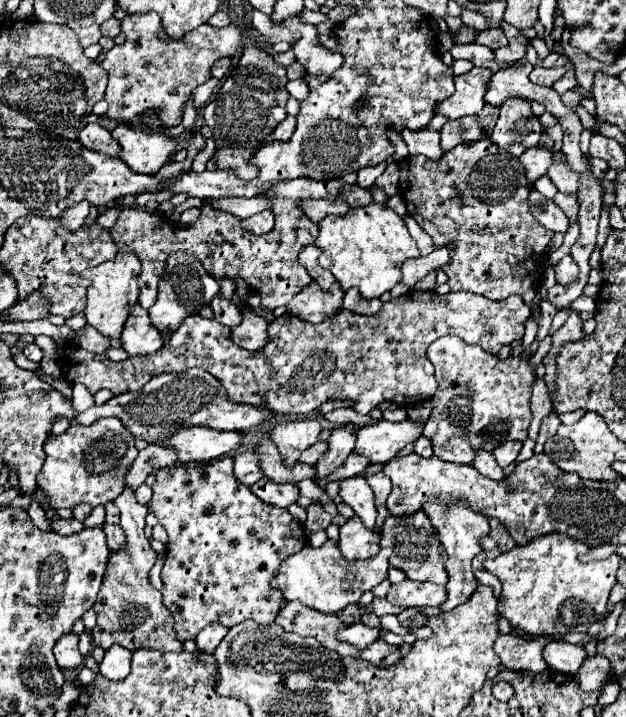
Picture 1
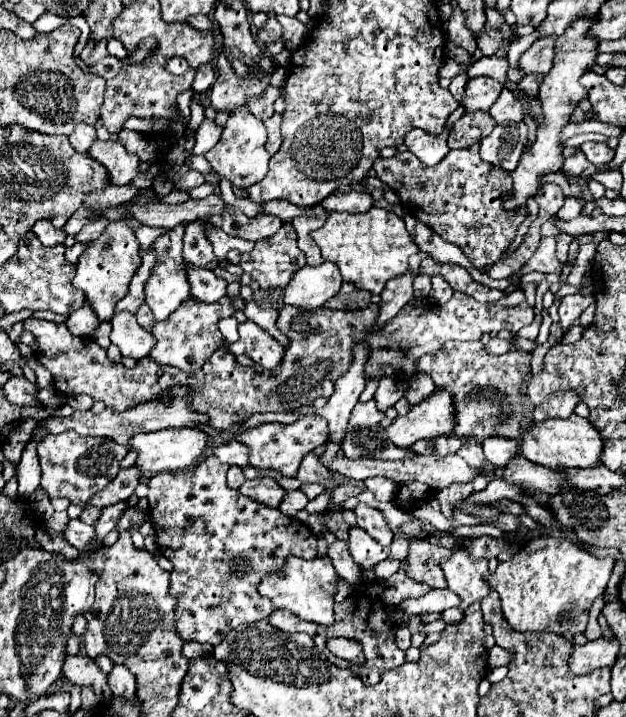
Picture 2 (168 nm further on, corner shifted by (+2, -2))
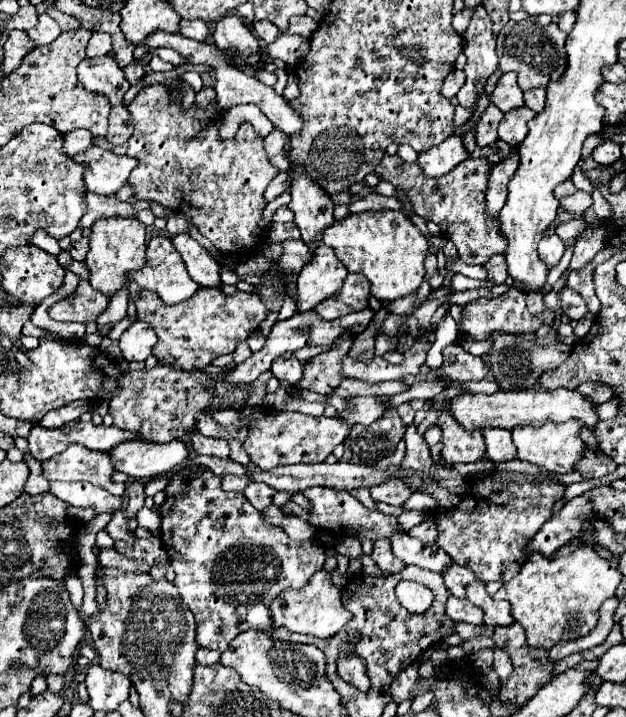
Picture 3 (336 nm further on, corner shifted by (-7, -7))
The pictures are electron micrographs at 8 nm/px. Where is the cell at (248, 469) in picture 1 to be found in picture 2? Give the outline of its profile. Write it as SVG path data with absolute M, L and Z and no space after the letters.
M230 466L230 470L228 470L228 486L234 488L234 490L238 490L244 482L246 482L246 478L244 478L244 474L242 474L242 468Z

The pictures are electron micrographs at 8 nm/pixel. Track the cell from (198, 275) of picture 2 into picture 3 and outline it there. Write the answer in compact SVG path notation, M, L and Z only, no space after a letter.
M187 233L183 235L175 235L173 237L173 247L181 253L187 271L191 275L191 279L199 285L199 287L215 287L221 289L221 267L219 263L207 253L205 247L201 247L195 239L191 239Z

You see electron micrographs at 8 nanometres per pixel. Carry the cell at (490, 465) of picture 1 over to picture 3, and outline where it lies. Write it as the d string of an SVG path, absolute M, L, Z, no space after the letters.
M447 401L439 409L439 427L443 429L441 455L449 463L475 463L485 457L485 443L481 431L467 433L447 413Z

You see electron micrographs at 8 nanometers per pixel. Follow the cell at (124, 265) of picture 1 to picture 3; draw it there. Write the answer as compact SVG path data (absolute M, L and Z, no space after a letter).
M111 217L111 219L99 219L91 227L91 247L87 253L87 269L89 269L89 283L97 291L103 291L103 295L113 297L121 289L127 287L127 271L139 271L145 267L145 251L147 251L147 233L145 225L137 219L123 219L123 217Z

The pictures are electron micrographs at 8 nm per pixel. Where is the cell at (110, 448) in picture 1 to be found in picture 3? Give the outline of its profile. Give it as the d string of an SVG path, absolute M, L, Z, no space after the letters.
M71 443L63 453L43 461L47 481L89 481L113 495L123 495L125 485L111 481L113 473L115 467L109 453L87 451L87 447L79 447L77 443Z

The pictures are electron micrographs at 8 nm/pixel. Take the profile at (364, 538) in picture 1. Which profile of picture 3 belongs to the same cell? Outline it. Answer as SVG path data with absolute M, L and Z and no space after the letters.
M377 539L373 543L371 559L377 563L377 567L381 571L389 571L389 573L399 573L405 567L405 563L393 555L391 543L387 539Z

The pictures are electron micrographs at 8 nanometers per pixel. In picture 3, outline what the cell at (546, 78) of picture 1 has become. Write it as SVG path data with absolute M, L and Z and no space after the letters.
M535 87L531 91L525 91L525 105L529 109L533 109L535 113L543 111L543 107L545 107L545 89L543 87Z

